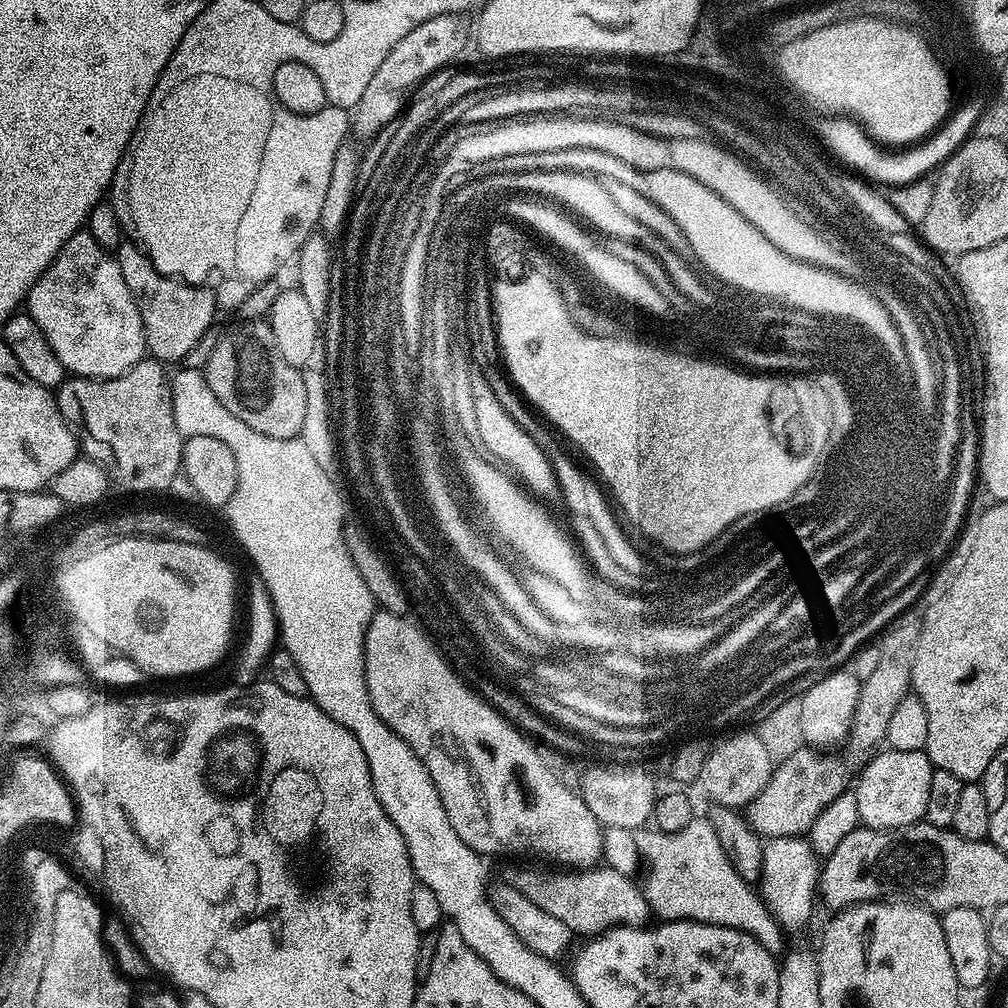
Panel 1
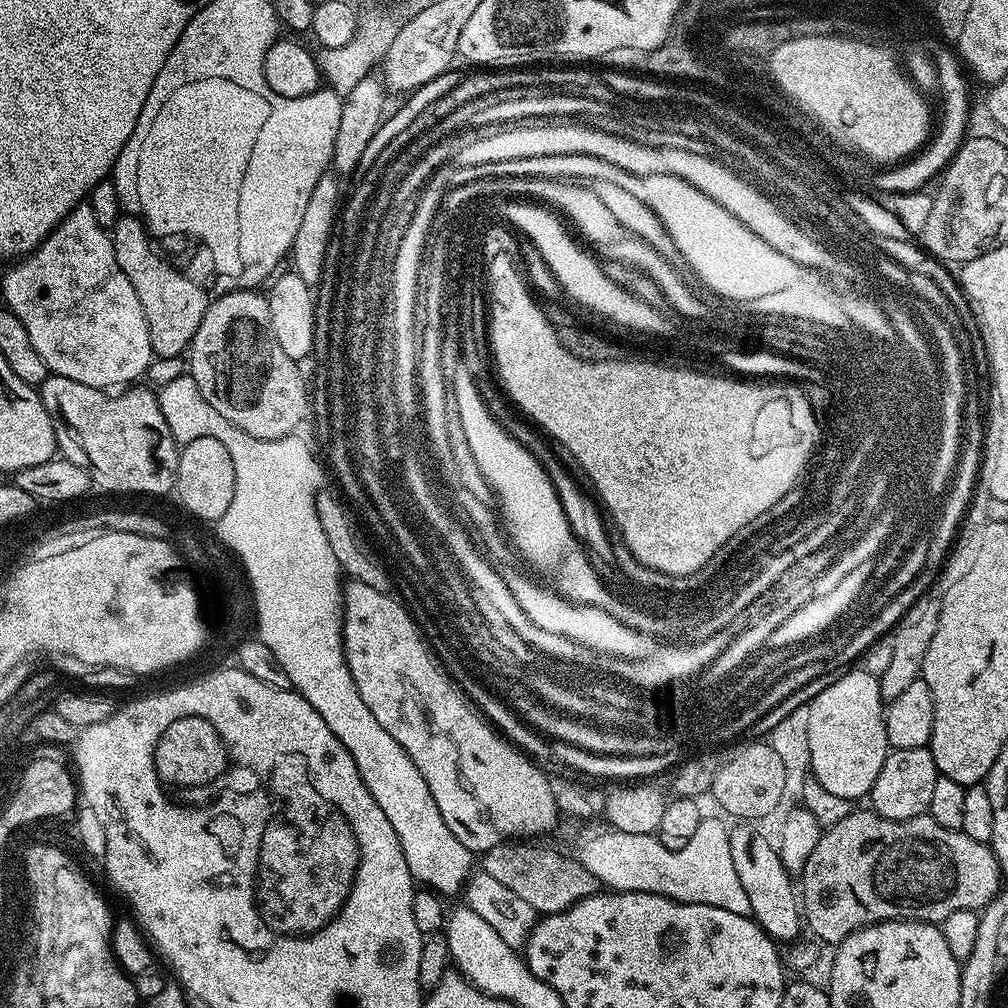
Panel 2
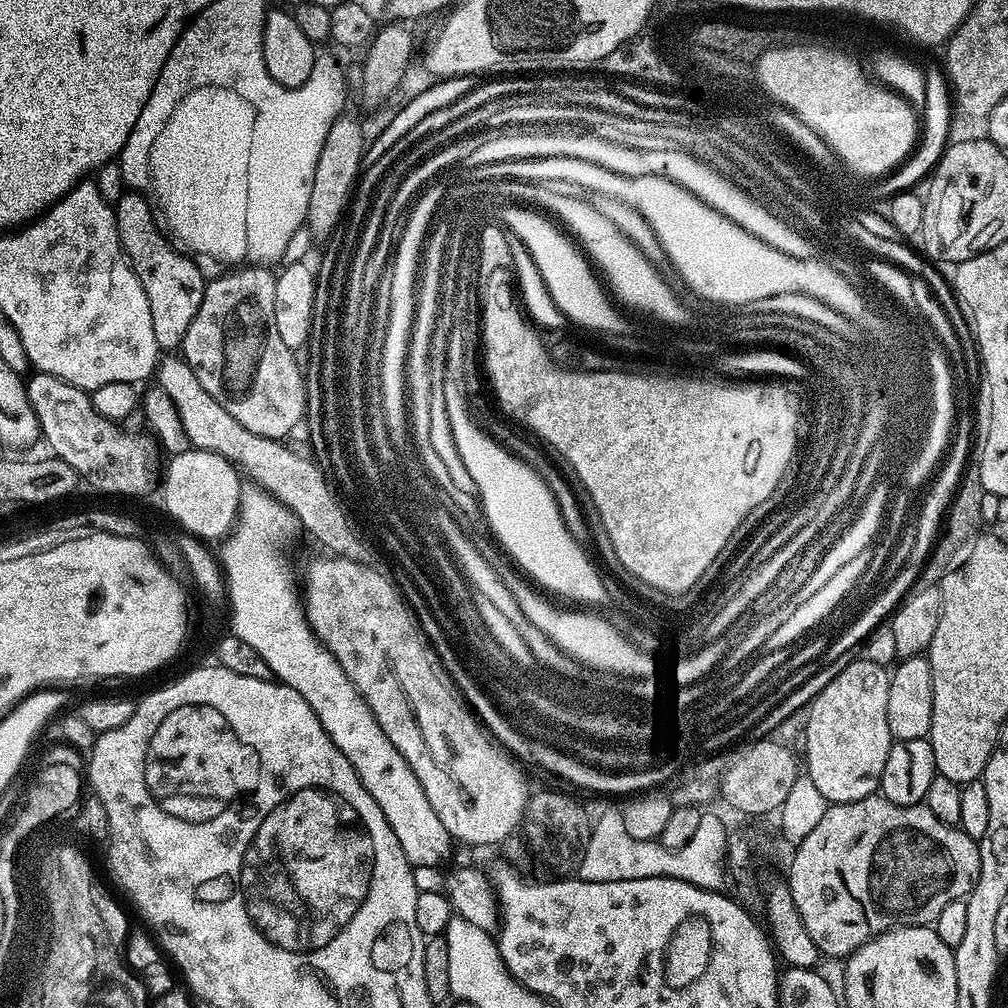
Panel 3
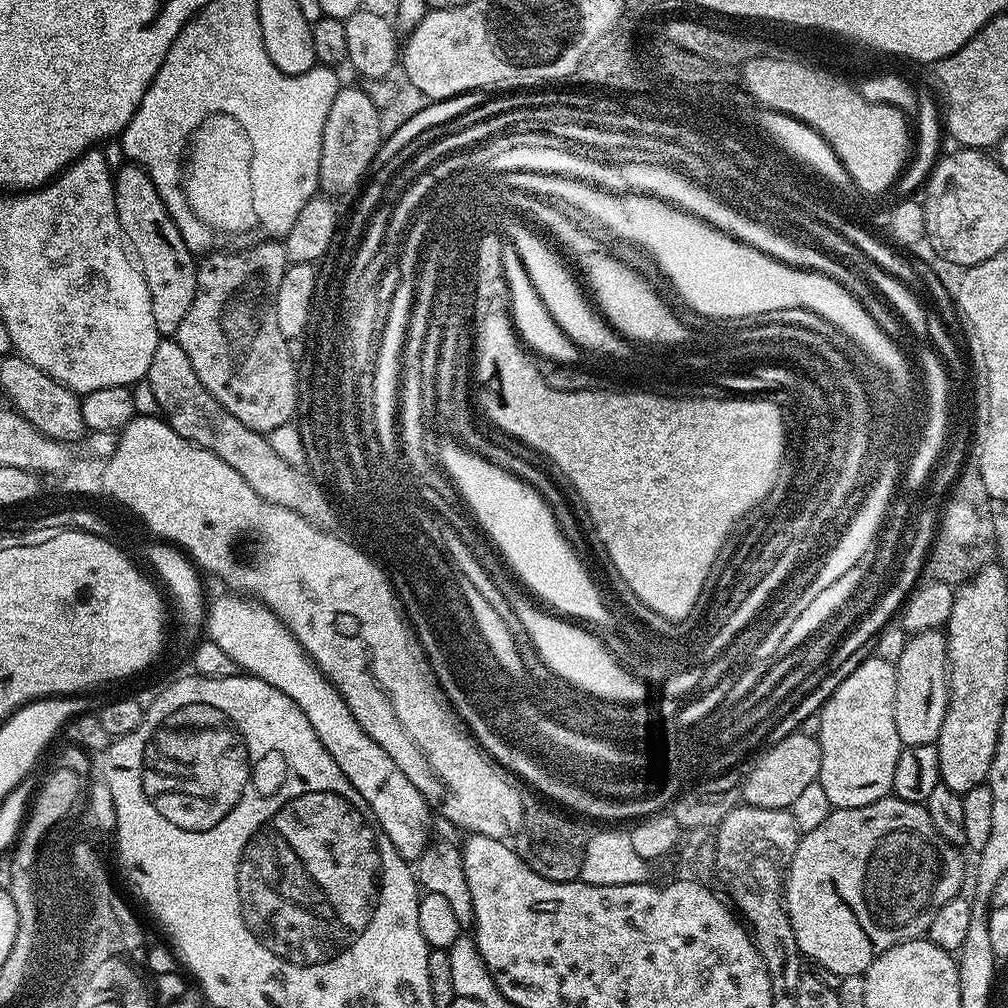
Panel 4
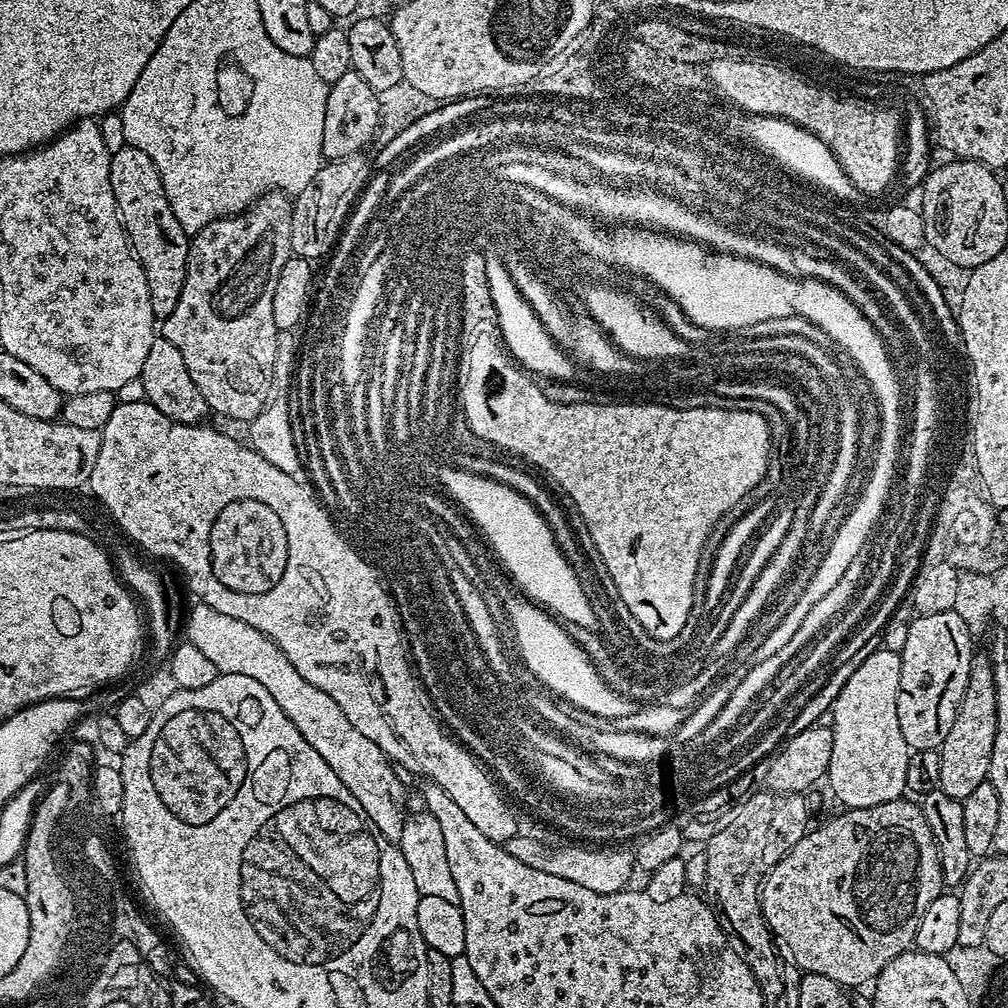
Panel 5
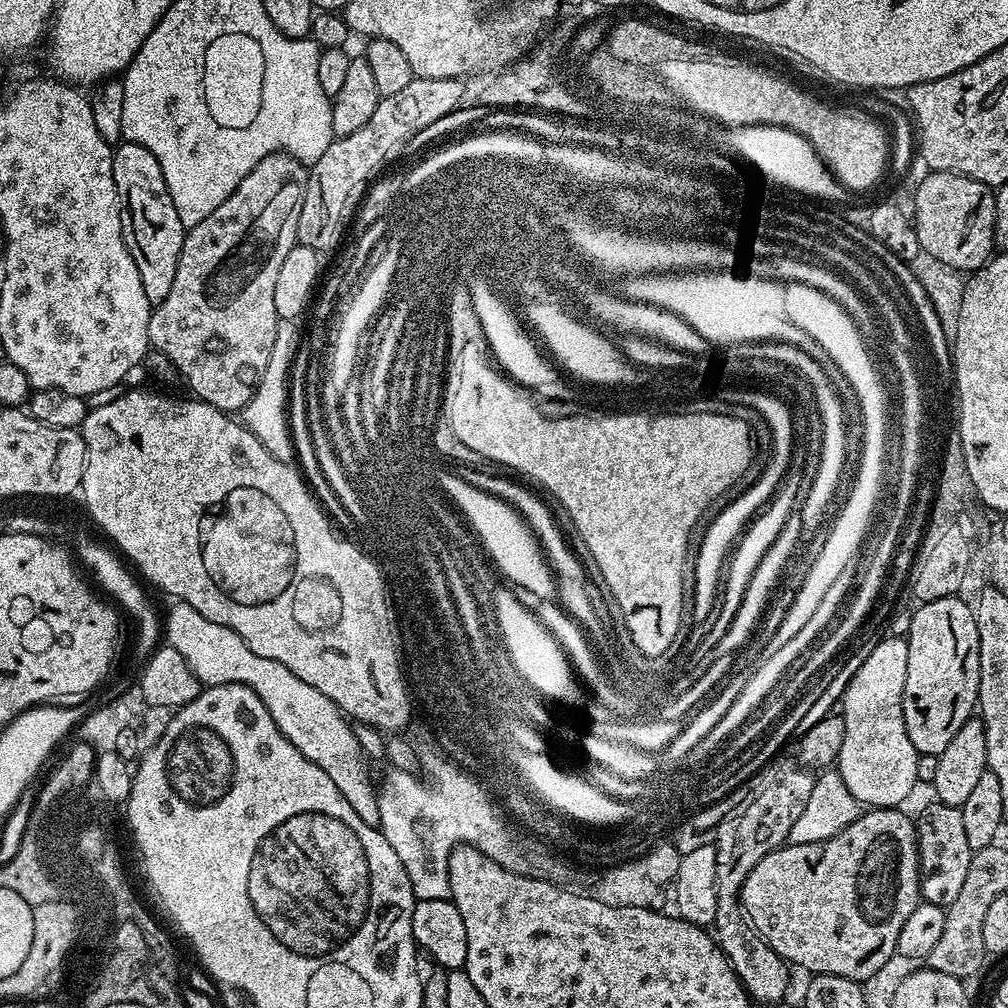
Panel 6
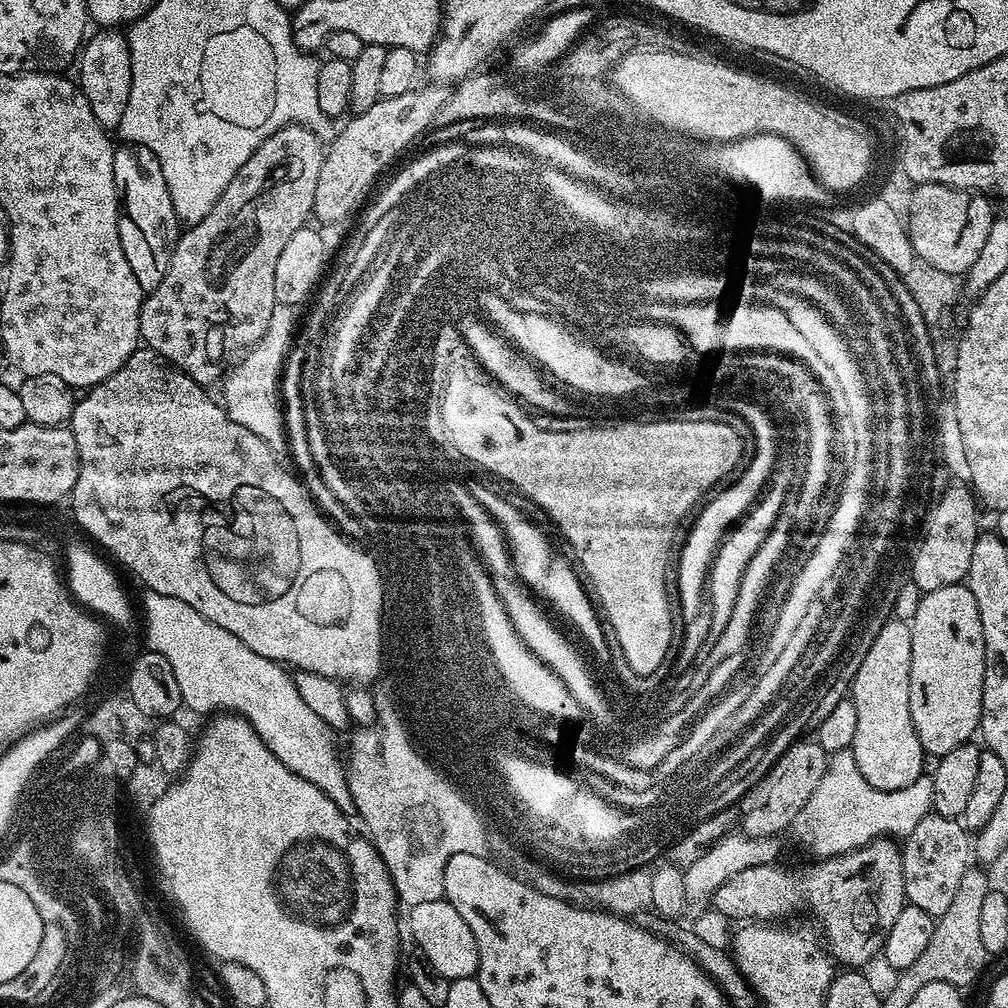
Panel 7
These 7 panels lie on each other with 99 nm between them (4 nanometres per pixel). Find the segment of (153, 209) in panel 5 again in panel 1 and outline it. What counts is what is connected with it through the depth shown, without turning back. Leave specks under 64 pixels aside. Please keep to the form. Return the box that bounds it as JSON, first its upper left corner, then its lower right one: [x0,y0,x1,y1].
[114,243,218,362]

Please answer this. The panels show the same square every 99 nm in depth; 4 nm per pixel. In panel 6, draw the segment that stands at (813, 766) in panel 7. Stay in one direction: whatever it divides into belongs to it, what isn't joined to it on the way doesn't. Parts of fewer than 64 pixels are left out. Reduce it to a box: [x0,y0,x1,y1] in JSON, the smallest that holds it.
[714,756,815,1005]

